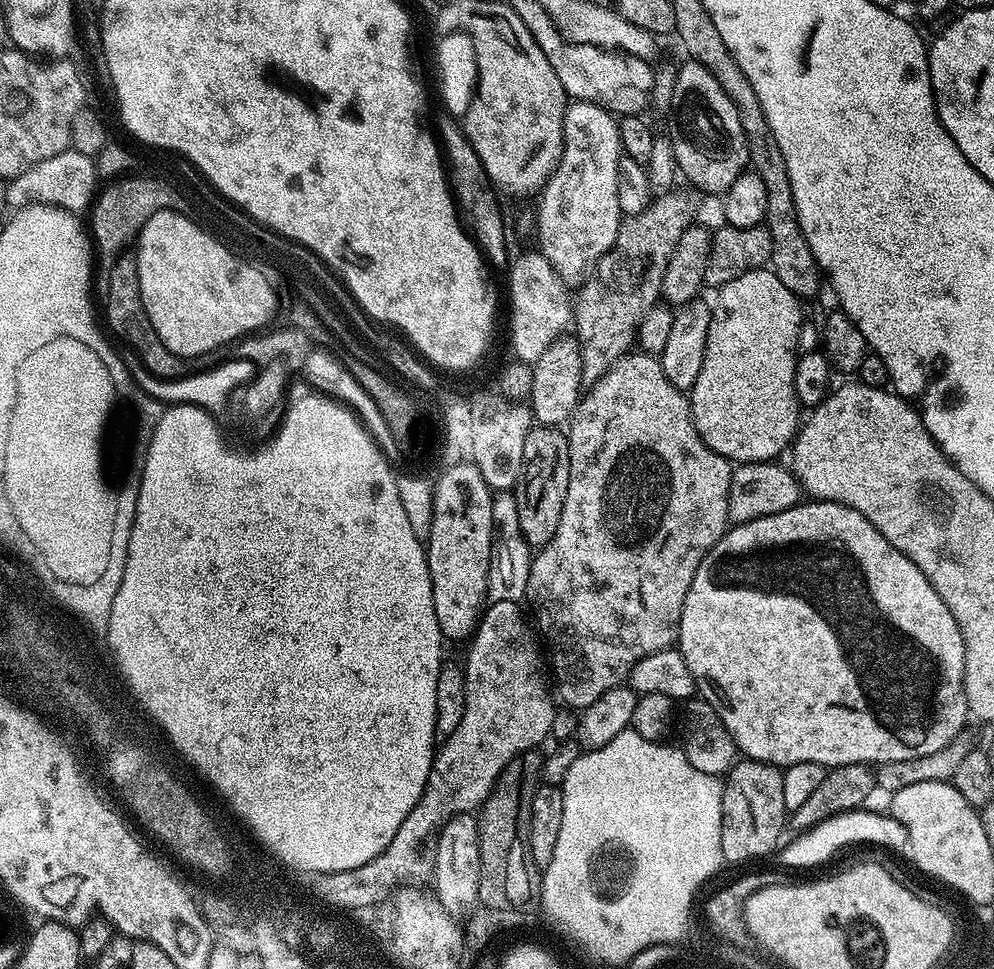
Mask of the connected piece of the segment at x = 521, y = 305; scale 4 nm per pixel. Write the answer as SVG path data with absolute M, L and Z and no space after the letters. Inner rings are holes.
M539 250L524 252L511 261L508 274L508 328L512 331L511 355L517 360L534 362L570 324L570 300L566 286Z

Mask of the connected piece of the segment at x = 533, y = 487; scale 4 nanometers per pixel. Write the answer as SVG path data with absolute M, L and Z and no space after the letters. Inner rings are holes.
M533 426L523 443L523 465L514 489L519 528L525 545L539 546L554 536L558 518L562 518L562 502L566 502L566 486L569 482L567 435L556 426Z

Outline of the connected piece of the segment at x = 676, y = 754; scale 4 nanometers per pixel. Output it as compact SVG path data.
M629 730L618 734L618 738L610 738L606 746L584 750L566 771L562 783L564 805L562 806L562 830L558 830L558 842L554 842L554 858L550 858L547 883L544 889L545 903L548 911L561 923L567 924L572 932L588 932L588 924L592 924L592 932L596 932L596 924L600 924L600 932L612 932L612 924L620 924L620 936L624 936L624 952L632 948L640 948L640 944L651 944L653 941L670 940L681 935L685 929L685 915L688 909L689 895L701 891L700 880L704 876L721 871L725 863L722 854L722 794L723 783L710 774L702 774L702 770L694 770L679 747L667 748L667 743L647 741Z

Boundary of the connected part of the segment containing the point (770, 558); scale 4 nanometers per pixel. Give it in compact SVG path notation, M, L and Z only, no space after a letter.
M809 499L807 502L794 505L790 510L782 510L778 514L770 514L766 518L758 518L745 524L729 527L724 537L708 551L706 558L702 558L702 562L694 574L694 582L690 582L690 590L686 594L686 602L682 606L678 651L682 654L686 666L690 666L690 674L696 683L699 699L710 702L710 706L714 706L714 710L718 714L718 718L722 718L726 730L730 730L732 741L735 742L737 749L749 760L774 764L781 770L794 766L798 762L818 762L824 769L831 770L847 764L879 766L890 762L906 762L914 758L926 758L926 754L938 754L938 750L942 750L947 744L951 744L953 740L957 739L963 733L960 731L963 730L964 723L970 720L968 699L964 689L964 639L958 630L958 622L954 622L954 614L950 614L950 610L946 610L946 602L942 602L942 598L938 598L938 590L934 590L934 586L930 586L926 574L922 574L922 570L918 570L918 566L914 566L914 562L910 562L910 558L906 558L906 554L902 554L902 550L894 550L894 546L890 546L890 542L886 542L886 538L882 538L882 534L878 534L876 527L866 518L862 518L862 514L858 514L858 510L847 508L838 502Z

